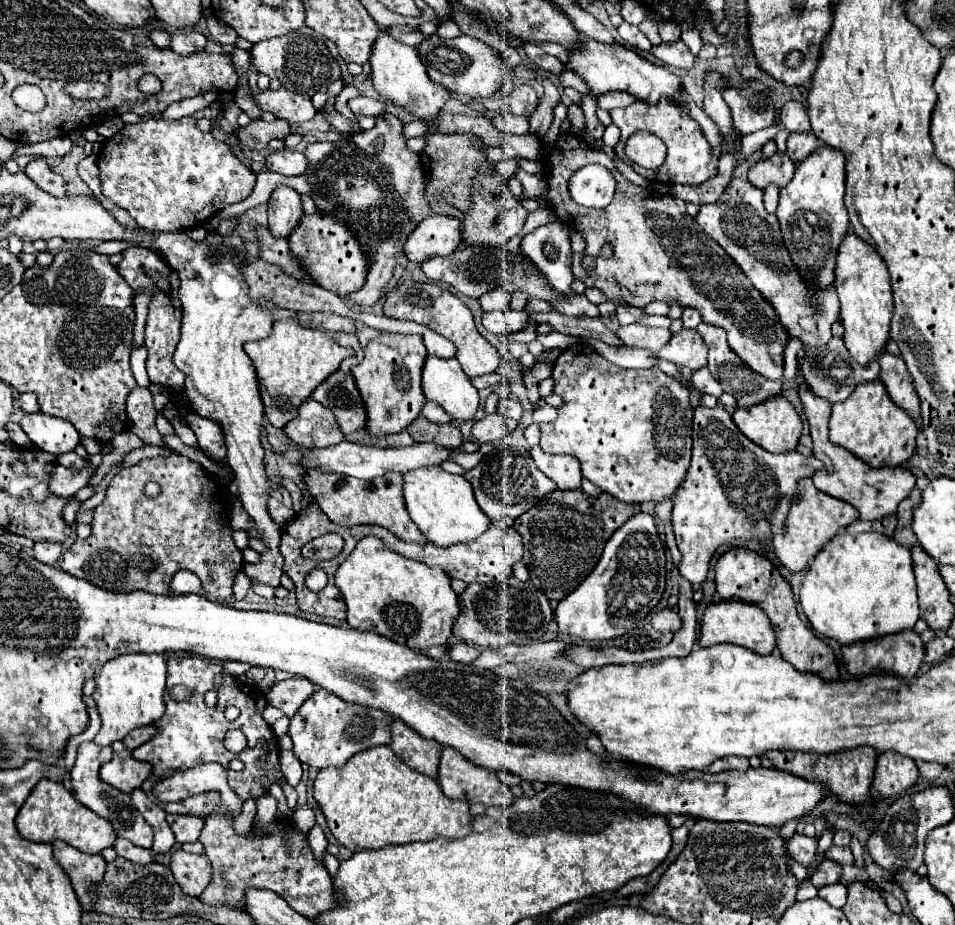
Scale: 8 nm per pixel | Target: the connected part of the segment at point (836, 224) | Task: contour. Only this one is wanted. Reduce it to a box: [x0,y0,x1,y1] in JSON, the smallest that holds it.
[776,145,850,287]

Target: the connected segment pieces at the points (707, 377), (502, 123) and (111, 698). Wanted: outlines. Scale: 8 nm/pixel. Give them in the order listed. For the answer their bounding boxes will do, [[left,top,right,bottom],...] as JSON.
[[692,367,724,397],[494,113,530,135],[92,653,166,745]]

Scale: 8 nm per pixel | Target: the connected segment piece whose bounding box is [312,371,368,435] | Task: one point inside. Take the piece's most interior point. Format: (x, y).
(339, 393)

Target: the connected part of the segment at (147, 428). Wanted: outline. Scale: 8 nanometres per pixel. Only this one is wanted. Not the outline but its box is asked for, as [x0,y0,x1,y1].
[126,387,162,445]

